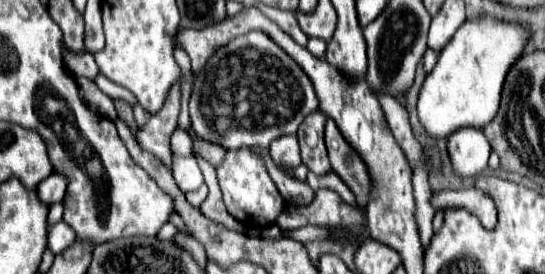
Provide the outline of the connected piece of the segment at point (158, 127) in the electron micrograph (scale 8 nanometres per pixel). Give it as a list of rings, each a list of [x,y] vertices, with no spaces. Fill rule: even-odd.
[[[182,77],[170,87],[166,103],[160,111],[152,113],[148,123],[138,131],[136,139],[138,145],[158,157],[168,169],[172,167],[172,149],[170,149],[170,137],[178,127],[178,115],[180,115],[180,95],[182,95]]]

